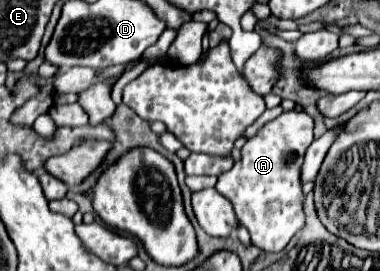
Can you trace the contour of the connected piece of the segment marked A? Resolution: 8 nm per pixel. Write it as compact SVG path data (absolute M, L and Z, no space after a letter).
M282 112L276 120L266 122L240 150L240 160L232 170L220 174L216 190L226 196L238 220L248 228L252 244L266 252L280 252L290 238L304 226L300 166L306 148L312 144L314 120L302 112Z

